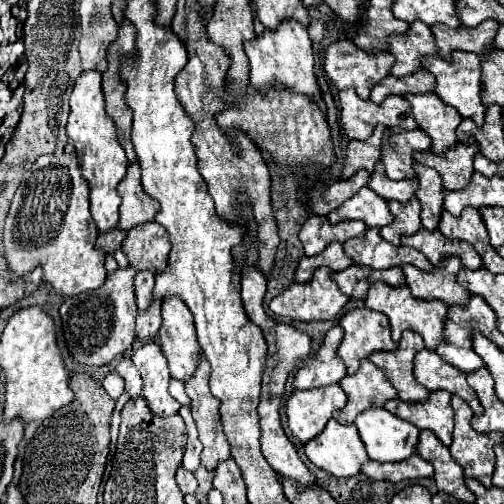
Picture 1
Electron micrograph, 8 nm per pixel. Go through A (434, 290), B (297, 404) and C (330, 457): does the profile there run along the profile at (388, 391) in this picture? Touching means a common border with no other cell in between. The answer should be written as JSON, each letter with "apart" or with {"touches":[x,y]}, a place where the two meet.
{"A":"apart","B":{"touches":[345,395]},"C":{"touches":[346,423]}}

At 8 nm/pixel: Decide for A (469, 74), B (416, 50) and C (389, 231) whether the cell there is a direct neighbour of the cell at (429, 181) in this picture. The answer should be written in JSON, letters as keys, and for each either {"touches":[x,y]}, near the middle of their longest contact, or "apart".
{"A":"apart","B":"apart","C":{"touches":[420,211]}}

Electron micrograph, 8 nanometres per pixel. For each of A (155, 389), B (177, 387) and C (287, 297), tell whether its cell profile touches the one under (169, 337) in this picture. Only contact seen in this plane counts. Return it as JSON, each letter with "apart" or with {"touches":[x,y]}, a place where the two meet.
{"A":{"touches":[164,356]},"B":{"touches":[178,379]},"C":"apart"}

